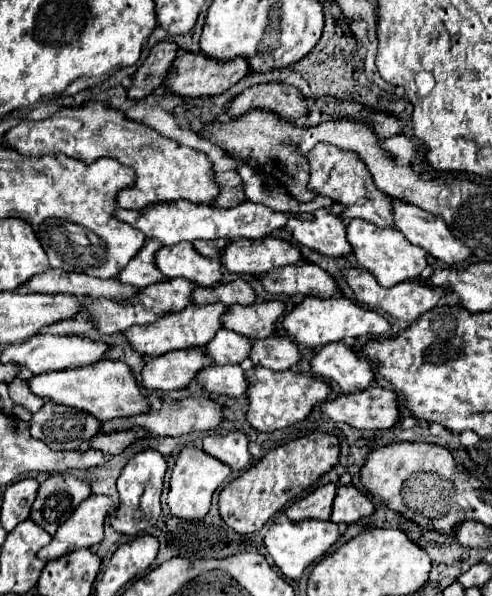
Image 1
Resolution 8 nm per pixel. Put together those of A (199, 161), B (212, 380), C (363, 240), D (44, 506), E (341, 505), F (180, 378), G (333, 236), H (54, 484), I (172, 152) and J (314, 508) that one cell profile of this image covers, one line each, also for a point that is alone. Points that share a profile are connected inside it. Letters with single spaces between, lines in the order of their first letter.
A I
B
C
D H
E
F
G
J

